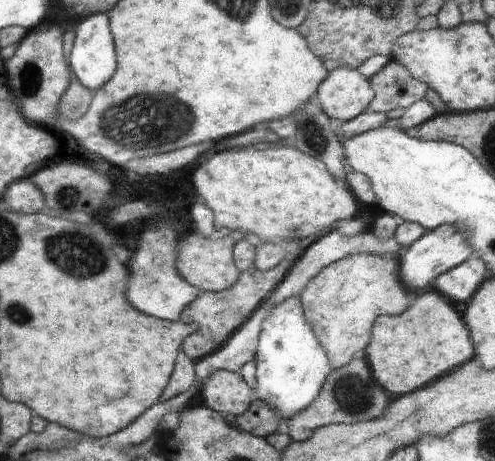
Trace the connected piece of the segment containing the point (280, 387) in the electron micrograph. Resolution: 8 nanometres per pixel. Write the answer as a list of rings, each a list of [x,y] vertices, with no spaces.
[[[299,295],[271,307],[267,319],[261,323],[258,347],[254,357],[256,364],[256,397],[275,409],[281,417],[291,419],[305,407],[309,407],[332,371],[323,345],[317,339],[309,321],[305,318]]]

